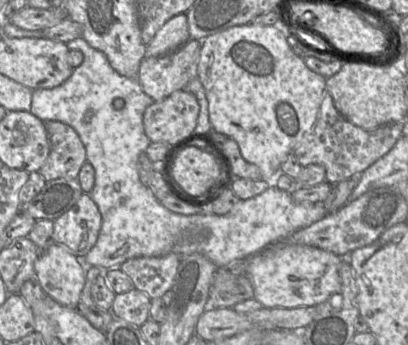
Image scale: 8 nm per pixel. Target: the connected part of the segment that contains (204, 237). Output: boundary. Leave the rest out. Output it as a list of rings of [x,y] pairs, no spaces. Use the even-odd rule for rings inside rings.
[[[81,37],[66,43],[69,50],[82,52],[83,63],[73,69],[72,75],[61,85],[51,89],[33,90],[30,112],[44,122],[59,121],[71,126],[78,134],[86,150],[86,159],[95,171],[94,187],[89,194],[102,216],[102,225],[94,247],[84,257],[86,266],[96,266],[104,271],[120,267],[125,261],[138,257],[160,257],[169,253],[186,257],[200,254],[212,261],[217,268],[247,260],[263,249],[285,240],[295,231],[306,228],[329,214],[323,202],[296,203],[290,193],[271,185],[263,193],[239,200],[224,216],[213,213],[180,215],[166,209],[155,198],[150,189],[139,179],[137,161],[151,144],[143,126],[143,114],[154,100],[147,96],[137,79],[119,75],[109,64],[106,55],[93,49]],[[121,98],[125,106],[121,110],[113,107],[113,101]]]

